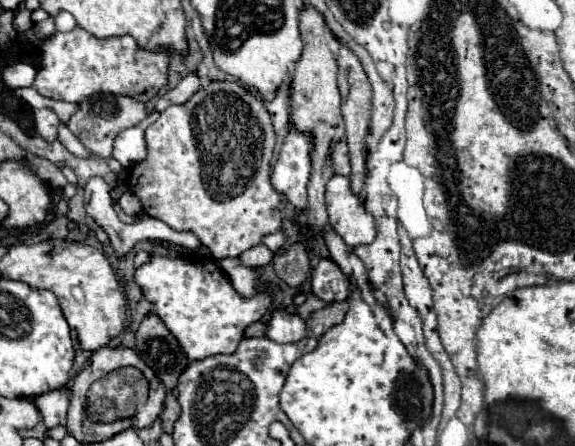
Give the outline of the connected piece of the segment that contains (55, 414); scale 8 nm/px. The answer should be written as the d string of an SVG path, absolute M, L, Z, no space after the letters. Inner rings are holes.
M56 390L46 392L46 394L38 396L34 402L36 402L36 406L44 418L46 428L54 428L58 424L64 424L68 402L70 402L66 392L56 392Z

